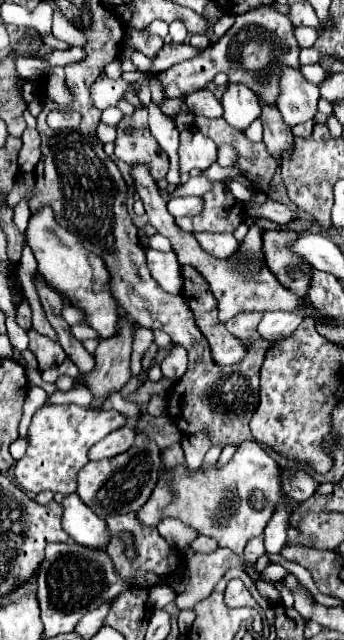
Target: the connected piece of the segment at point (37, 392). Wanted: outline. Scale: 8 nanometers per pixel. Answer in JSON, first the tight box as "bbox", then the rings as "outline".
{"bbox":[20,385,48,435],"outline":[[[32,385],[28,389],[28,397],[26,397],[26,403],[24,403],[24,417],[22,417],[22,423],[20,423],[20,435],[24,435],[28,431],[28,425],[30,425],[30,419],[32,419],[32,413],[36,409],[40,409],[48,399],[48,393],[42,389],[42,387],[36,387]]]}

